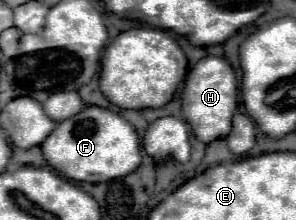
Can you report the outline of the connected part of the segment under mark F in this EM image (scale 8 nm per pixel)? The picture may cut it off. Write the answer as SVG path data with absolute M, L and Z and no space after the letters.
M95 105L57 123L47 141L43 141L41 151L47 163L67 179L89 183L103 183L129 175L141 163L141 143L133 125L129 125L121 115Z

